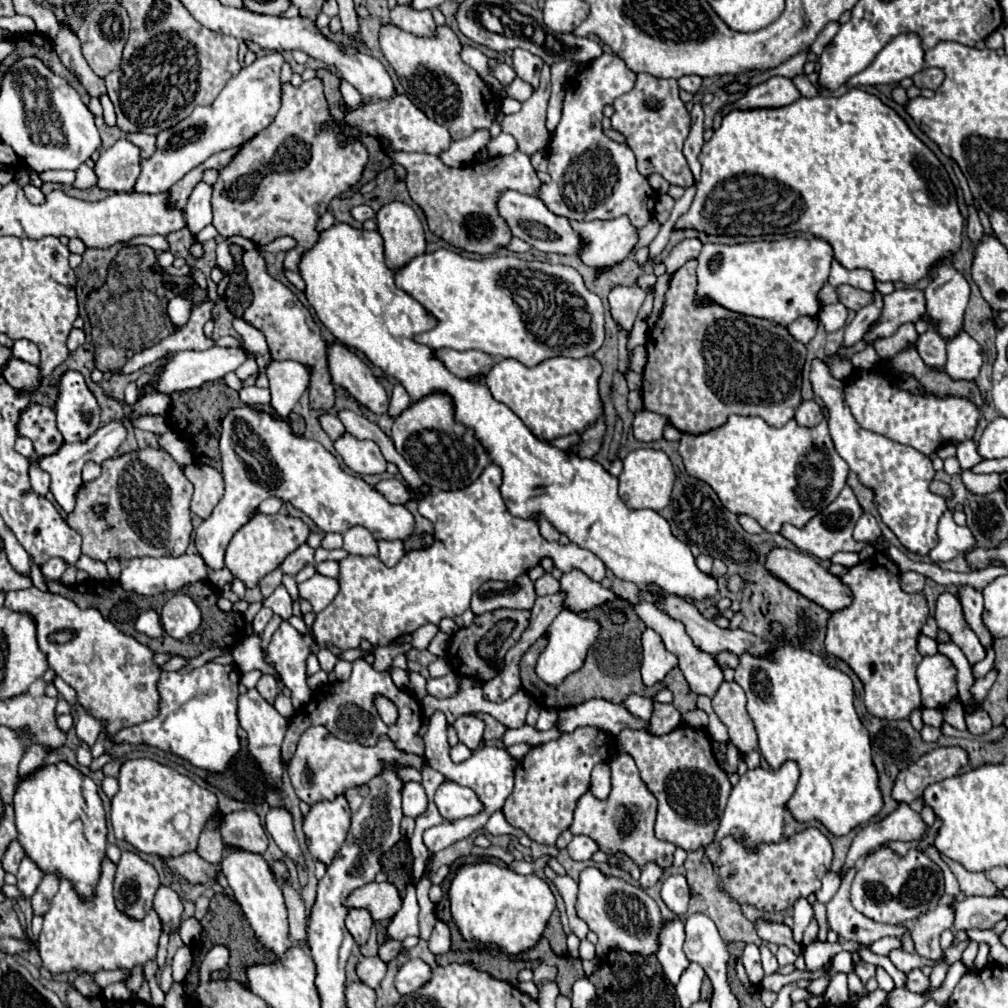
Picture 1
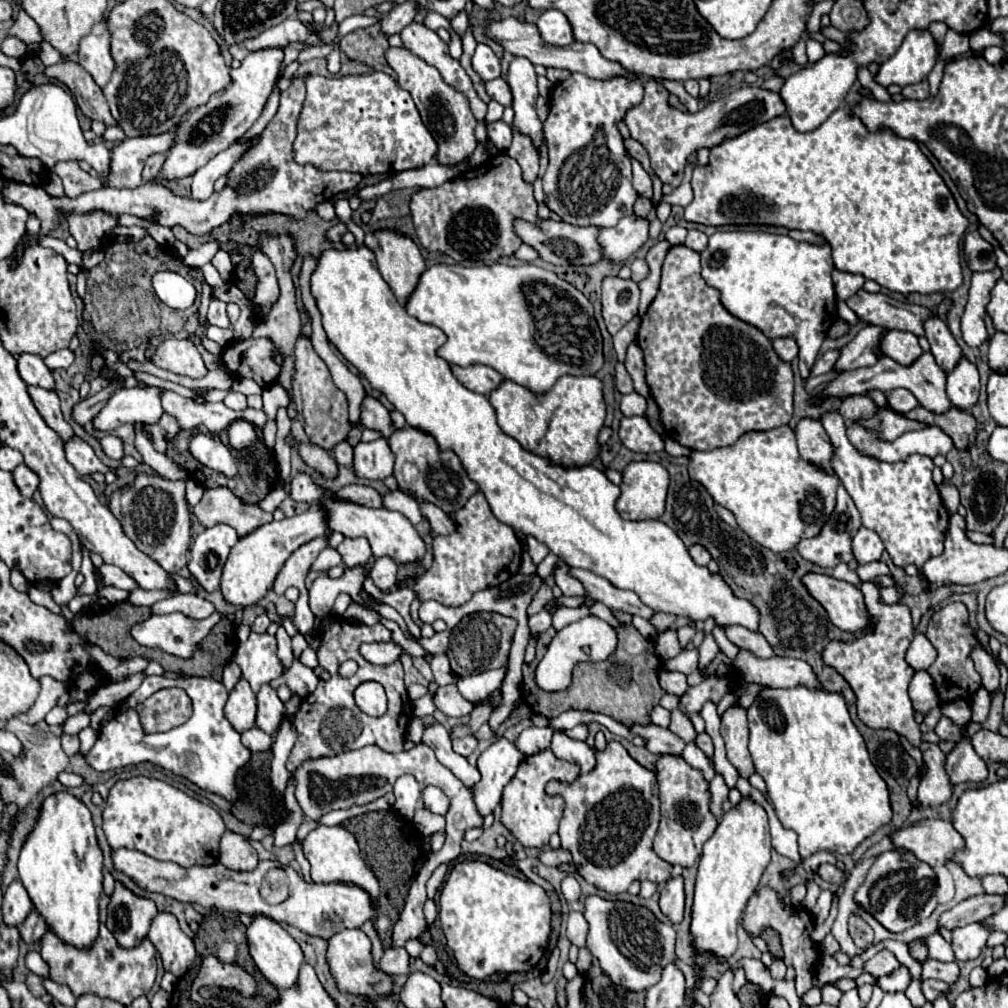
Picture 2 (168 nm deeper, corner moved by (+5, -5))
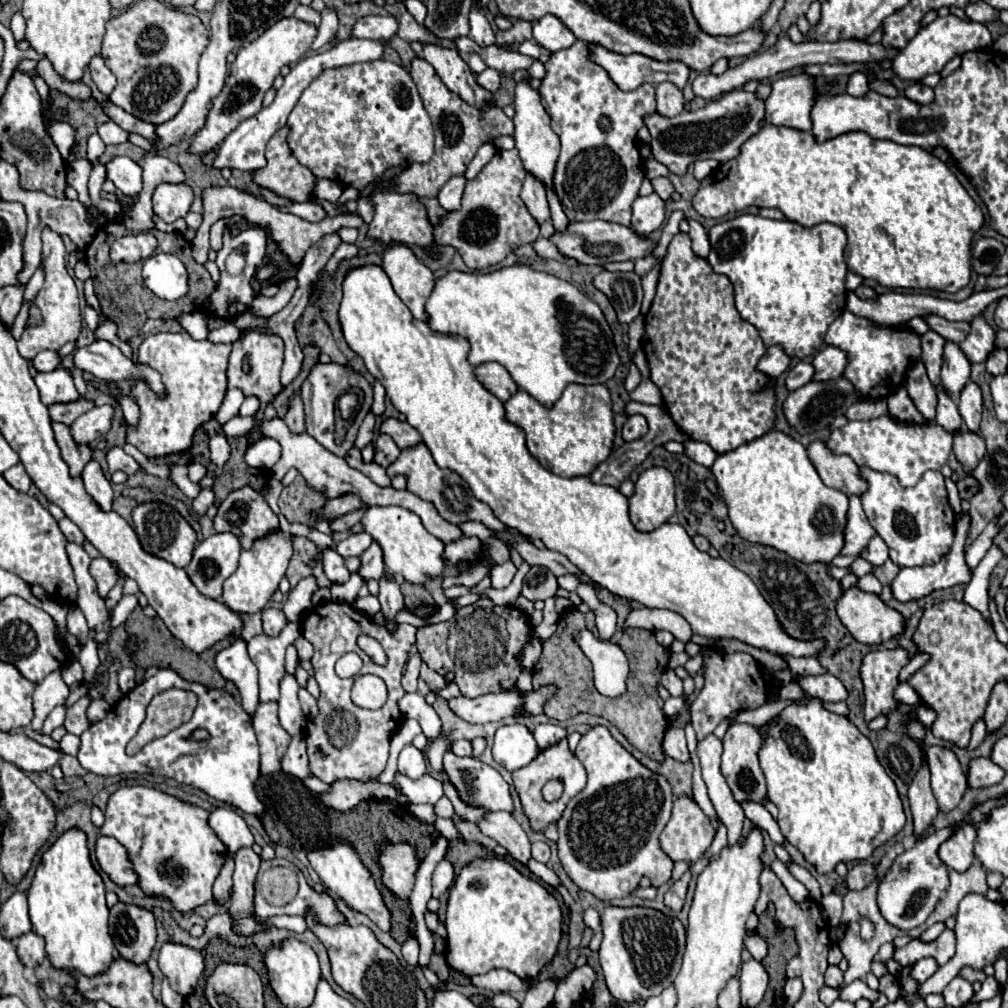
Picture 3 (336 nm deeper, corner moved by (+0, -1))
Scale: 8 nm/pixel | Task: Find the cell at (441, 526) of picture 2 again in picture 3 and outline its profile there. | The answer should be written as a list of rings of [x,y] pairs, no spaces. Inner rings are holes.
[[[466,521],[466,523],[464,523],[464,535],[476,535],[476,537],[480,537],[482,541],[486,541],[486,539],[490,539],[490,537],[496,537],[496,535],[492,535],[490,529],[488,529],[484,523],[480,523],[480,521]]]

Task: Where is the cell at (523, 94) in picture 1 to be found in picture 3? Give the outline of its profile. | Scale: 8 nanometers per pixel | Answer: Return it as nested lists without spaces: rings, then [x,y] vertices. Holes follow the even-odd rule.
[[[488,67],[480,75],[476,75],[476,81],[478,81],[478,85],[482,85],[490,93],[496,93],[500,89],[500,73],[496,69]]]

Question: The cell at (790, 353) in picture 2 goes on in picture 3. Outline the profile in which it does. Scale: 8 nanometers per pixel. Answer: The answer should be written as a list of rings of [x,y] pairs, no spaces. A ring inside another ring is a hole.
[[[772,345],[768,347],[766,355],[760,359],[758,369],[762,373],[768,373],[770,377],[780,377],[788,367],[790,367],[790,355],[786,355],[786,351],[782,349],[782,345]]]

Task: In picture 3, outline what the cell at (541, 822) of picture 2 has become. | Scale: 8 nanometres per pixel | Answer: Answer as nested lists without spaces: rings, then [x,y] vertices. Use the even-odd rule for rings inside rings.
[[[564,739],[564,741],[556,743],[554,747],[548,747],[548,749],[540,751],[538,757],[536,757],[532,763],[528,763],[526,767],[516,769],[516,771],[512,773],[512,779],[514,779],[514,787],[516,787],[518,795],[520,795],[520,801],[522,801],[522,809],[524,809],[524,813],[526,813],[528,821],[530,821],[530,827],[532,827],[534,831],[544,833],[550,823],[556,823],[556,821],[562,817],[562,813],[564,813],[568,801],[584,789],[584,785],[586,785],[586,771],[584,771],[584,767],[582,767],[582,763],[568,751],[568,743],[566,743],[566,739]],[[550,779],[564,779],[564,793],[562,793],[562,797],[560,797],[558,801],[554,801],[554,803],[546,803],[546,801],[542,799],[542,787],[544,787],[544,783],[550,781]]]

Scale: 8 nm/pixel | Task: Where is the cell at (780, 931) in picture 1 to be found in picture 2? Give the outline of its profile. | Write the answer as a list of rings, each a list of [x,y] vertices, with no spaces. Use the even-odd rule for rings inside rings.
[[[761,887],[751,899],[744,910],[744,919],[742,921],[746,932],[751,935],[759,935],[763,929],[773,927],[783,941],[783,951],[785,957],[783,961],[787,965],[791,965],[797,973],[797,995],[799,999],[805,995],[805,991],[809,991],[813,987],[813,977],[815,977],[815,965],[819,965],[821,959],[821,949],[819,945],[811,939],[811,931],[813,931],[813,919],[805,909],[795,909],[783,903],[783,897],[771,889],[771,887]]]

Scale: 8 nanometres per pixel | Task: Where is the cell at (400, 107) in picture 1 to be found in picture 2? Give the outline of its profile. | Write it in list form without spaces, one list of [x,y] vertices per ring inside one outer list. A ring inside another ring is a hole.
[[[369,71],[365,75],[335,75],[321,77],[311,75],[305,79],[307,97],[303,101],[303,111],[297,121],[297,137],[293,143],[295,163],[309,163],[323,171],[351,171],[367,175],[391,173],[403,169],[419,169],[433,161],[437,153],[437,143],[421,121],[421,115],[411,99],[411,95],[397,85],[397,81],[383,71]]]

